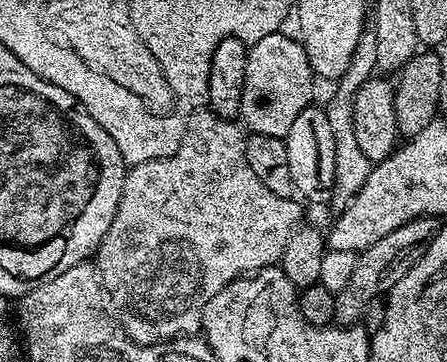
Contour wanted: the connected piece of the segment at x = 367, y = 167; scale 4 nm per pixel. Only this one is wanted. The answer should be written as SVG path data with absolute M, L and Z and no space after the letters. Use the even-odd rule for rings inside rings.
M367 28L363 30L360 41L356 44L356 52L352 52L352 60L348 68L336 79L335 86L338 87L335 88L330 103L325 103L324 106L328 124L332 124L332 144L336 144L336 180L332 206L335 206L335 211L338 212L341 212L354 199L356 192L360 192L360 188L364 188L368 176L372 176L374 163L368 160L368 156L364 156L364 151L356 140L356 128L352 124L352 104L354 94L360 92L360 88L369 78L375 77L377 70L376 32L373 28Z

